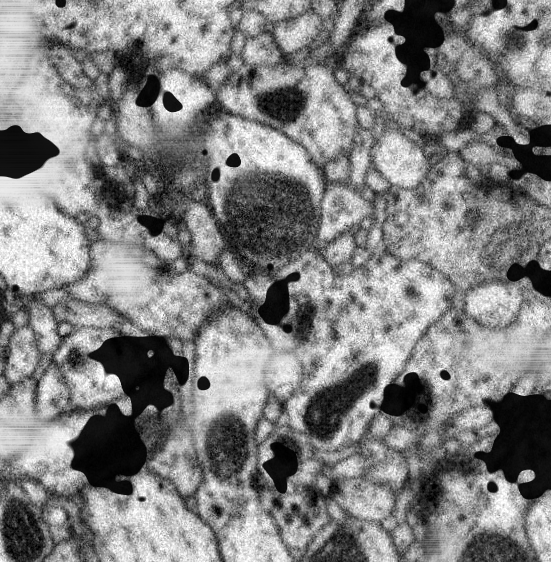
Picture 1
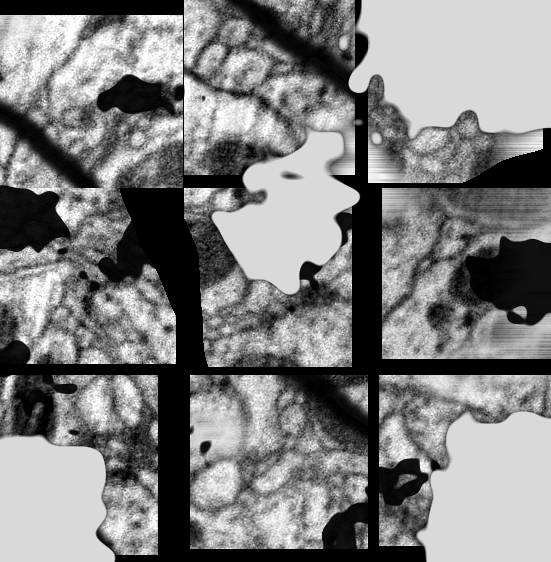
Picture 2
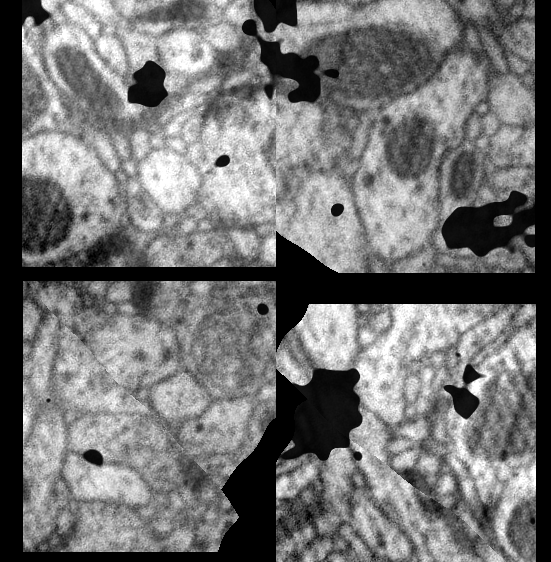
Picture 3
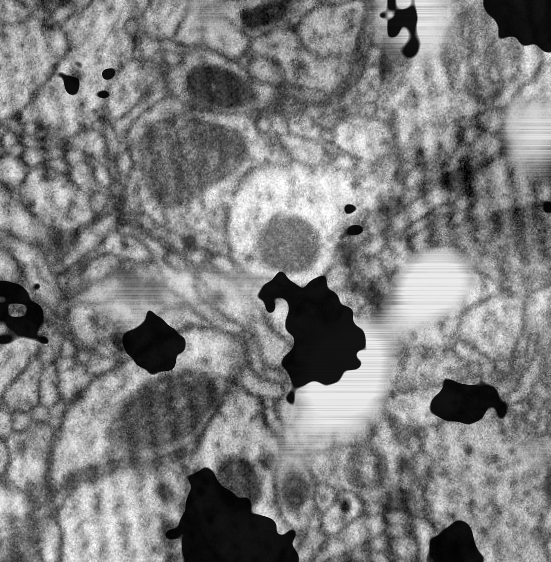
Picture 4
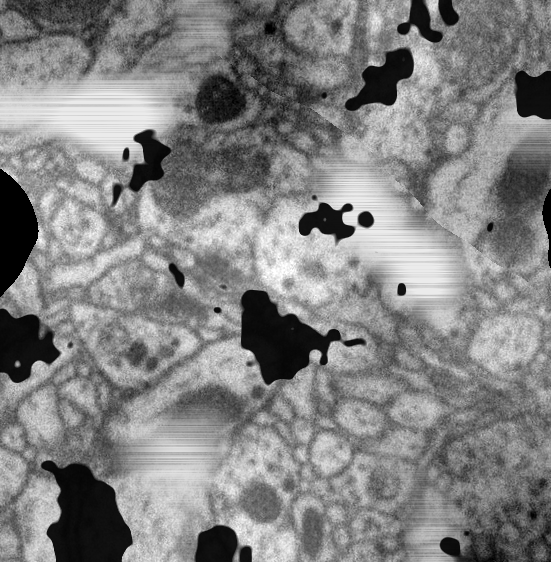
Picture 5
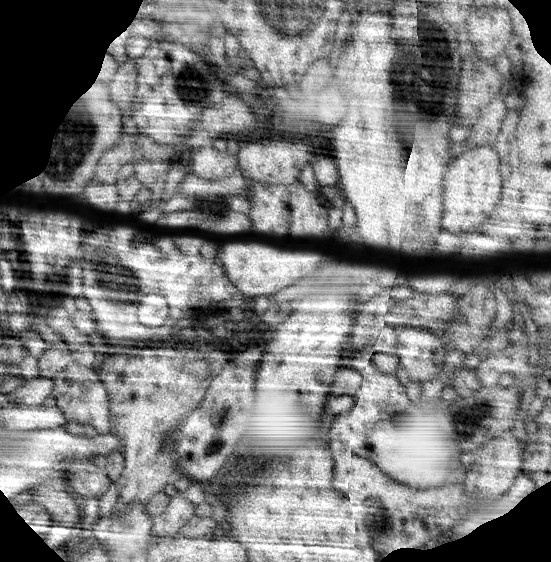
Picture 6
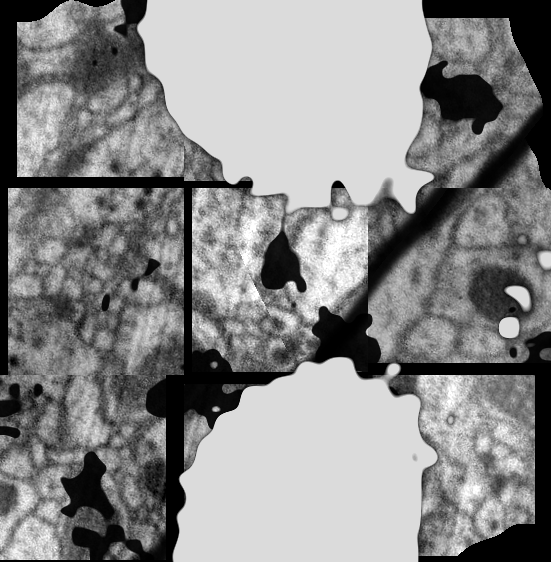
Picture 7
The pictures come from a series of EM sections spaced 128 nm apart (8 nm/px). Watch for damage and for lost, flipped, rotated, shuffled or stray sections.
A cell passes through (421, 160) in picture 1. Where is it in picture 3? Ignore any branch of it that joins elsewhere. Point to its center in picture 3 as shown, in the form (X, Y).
(173, 183)

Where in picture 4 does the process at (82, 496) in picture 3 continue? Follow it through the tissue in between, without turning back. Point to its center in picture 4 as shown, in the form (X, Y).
(416, 409)

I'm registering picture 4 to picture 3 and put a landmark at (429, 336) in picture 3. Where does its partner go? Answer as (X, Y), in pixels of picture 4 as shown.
(75, 128)

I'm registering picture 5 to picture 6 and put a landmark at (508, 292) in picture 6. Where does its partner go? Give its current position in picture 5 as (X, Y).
(424, 491)

